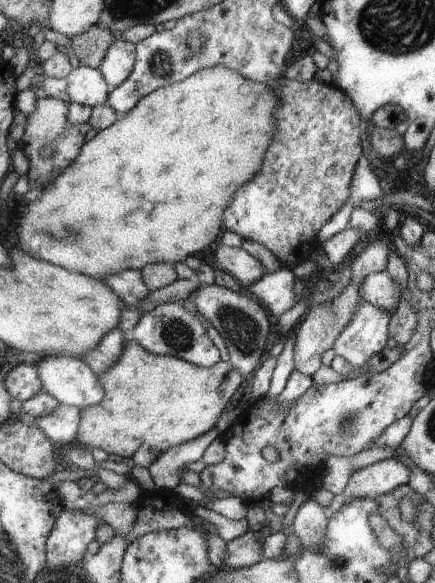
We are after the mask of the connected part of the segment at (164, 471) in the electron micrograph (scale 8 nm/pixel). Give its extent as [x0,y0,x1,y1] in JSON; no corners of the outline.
[147,428,219,491]

